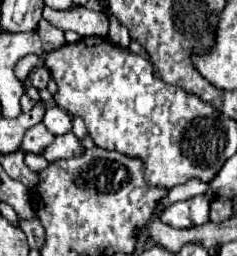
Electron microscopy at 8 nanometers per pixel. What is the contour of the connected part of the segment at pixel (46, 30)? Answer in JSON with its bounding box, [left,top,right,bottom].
[37,20,65,52]

